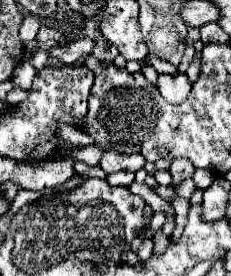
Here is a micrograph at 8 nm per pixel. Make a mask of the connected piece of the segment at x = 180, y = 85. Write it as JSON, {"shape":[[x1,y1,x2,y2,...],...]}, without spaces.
{"shape":[[163,73,163,75,159,75,157,87,159,87,159,93,163,95,163,99,167,103,175,103,175,105,185,101,191,93,191,81,187,79,185,73]]}

